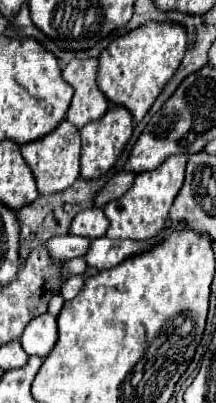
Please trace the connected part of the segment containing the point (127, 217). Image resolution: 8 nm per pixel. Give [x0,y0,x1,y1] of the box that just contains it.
[104,156,186,240]

